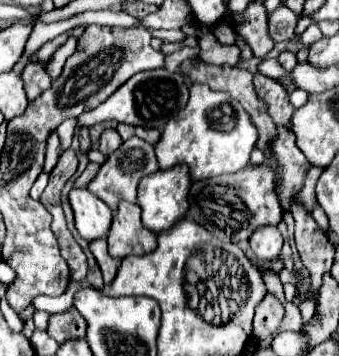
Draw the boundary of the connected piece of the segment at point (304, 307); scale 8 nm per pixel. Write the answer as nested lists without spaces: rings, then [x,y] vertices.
[[[312,294],[307,300],[300,303],[299,308],[302,314],[303,324],[306,325],[309,323],[310,319],[315,313],[316,303],[315,299],[317,298],[316,294]]]

